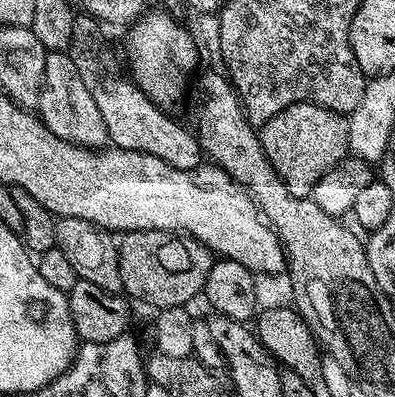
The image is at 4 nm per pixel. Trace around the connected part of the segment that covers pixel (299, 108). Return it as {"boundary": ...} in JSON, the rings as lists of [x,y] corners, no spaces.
{"boundary":[[[294,103],[281,109],[281,113],[269,117],[258,128],[257,134],[265,157],[279,174],[285,189],[300,197],[310,196],[319,178],[342,163],[348,154],[347,119],[340,112],[312,103]]]}

